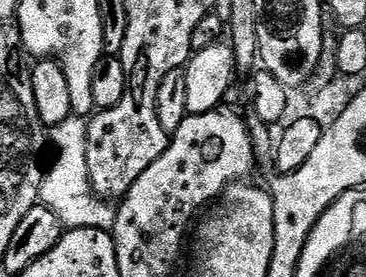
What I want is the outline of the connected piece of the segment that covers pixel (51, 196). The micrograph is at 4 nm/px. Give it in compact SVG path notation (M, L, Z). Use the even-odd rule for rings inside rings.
M82 117L66 119L59 127L53 128L54 147L58 156L54 164L45 168L42 184L38 190L41 206L52 209L63 228L100 229L113 232L115 208L100 198L92 189L88 177L88 153L86 152L87 120Z

